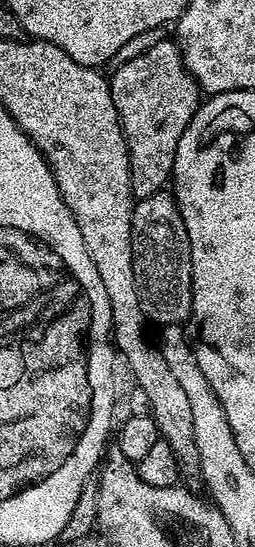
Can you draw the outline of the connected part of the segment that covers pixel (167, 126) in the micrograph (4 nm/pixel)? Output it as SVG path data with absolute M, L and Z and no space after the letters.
M173 38L155 42L151 50L114 67L111 73L113 76L108 77L111 98L115 102L115 110L121 119L121 129L125 131L125 144L129 148L129 173L133 179L131 190L137 200L142 200L162 191L170 183L175 166L175 150L179 150L179 138L183 138L183 130L187 130L191 118L197 113L203 93L197 81L185 69L181 48Z

